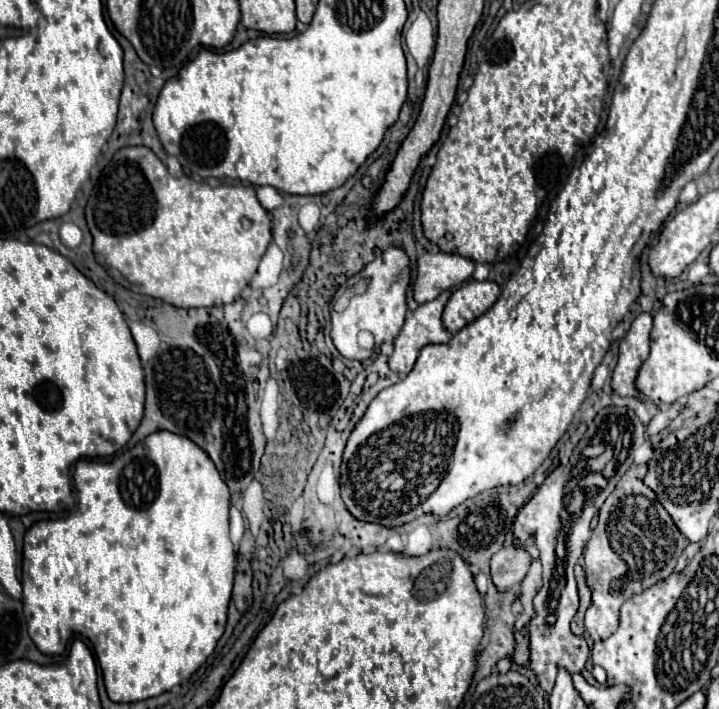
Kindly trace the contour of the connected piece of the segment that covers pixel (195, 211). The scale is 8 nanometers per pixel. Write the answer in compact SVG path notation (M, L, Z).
M124 146L112 156L100 174L84 212L94 238L96 258L102 260L104 266L108 260L108 268L118 270L134 292L178 308L208 308L234 302L242 288L248 286L272 240L270 216L260 206L252 186L210 186L206 182L194 182L190 176L174 178L162 160L146 146Z

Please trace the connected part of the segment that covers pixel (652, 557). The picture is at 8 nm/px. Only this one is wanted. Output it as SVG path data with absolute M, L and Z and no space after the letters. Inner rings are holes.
M630 466L620 478L600 508L598 526L584 548L586 584L592 592L592 606L586 610L584 626L594 642L606 640L616 630L618 610L624 600L672 574L678 556L688 544L686 536L656 500L656 494L642 484L644 472L646 466Z

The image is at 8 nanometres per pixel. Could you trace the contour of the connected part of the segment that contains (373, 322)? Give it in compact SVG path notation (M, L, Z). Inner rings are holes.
M388 248L384 250L380 260L370 262L358 276L352 276L346 286L352 286L360 282L362 278L368 278L368 286L362 294L354 294L348 302L348 308L344 312L334 312L330 310L332 316L332 342L336 350L348 358L348 360L366 360L364 350L358 346L358 332L366 330L374 334L376 346L382 346L384 342L392 342L406 318L406 288L410 280L410 266L408 266L408 256L400 248Z

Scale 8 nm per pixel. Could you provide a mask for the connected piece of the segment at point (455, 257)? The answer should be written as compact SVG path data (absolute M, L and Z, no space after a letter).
M420 254L416 260L414 300L418 304L426 304L444 290L460 288L472 276L472 270L474 262L460 254Z

